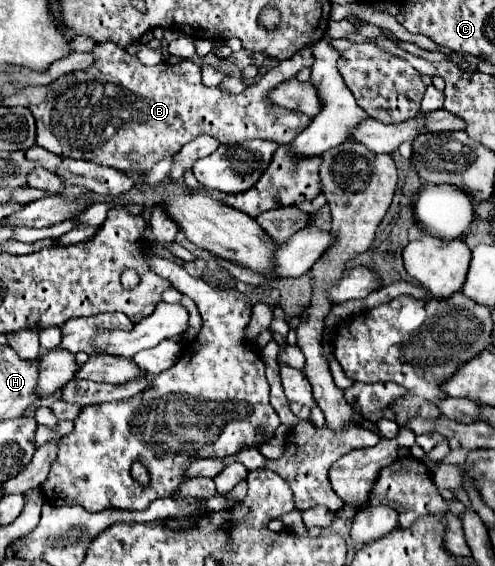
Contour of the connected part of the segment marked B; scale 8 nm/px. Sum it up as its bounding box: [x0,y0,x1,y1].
[29,42,313,172]

